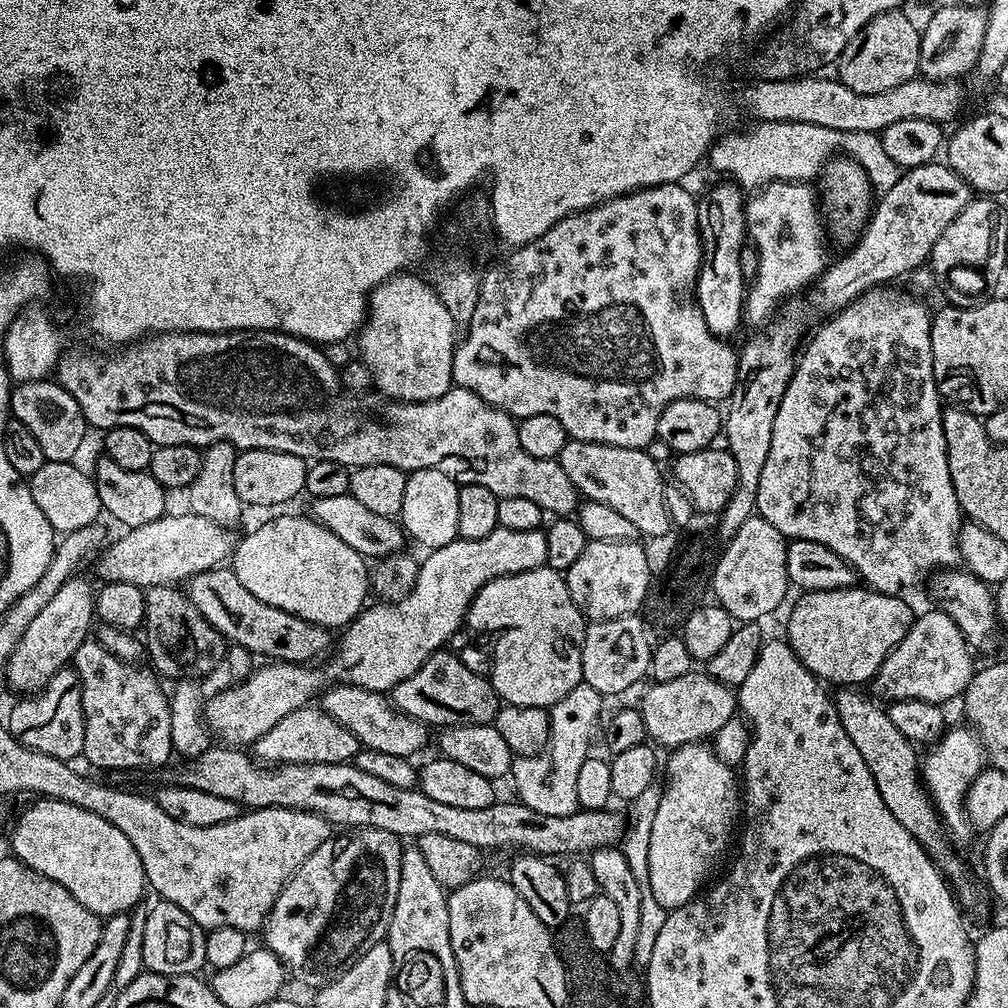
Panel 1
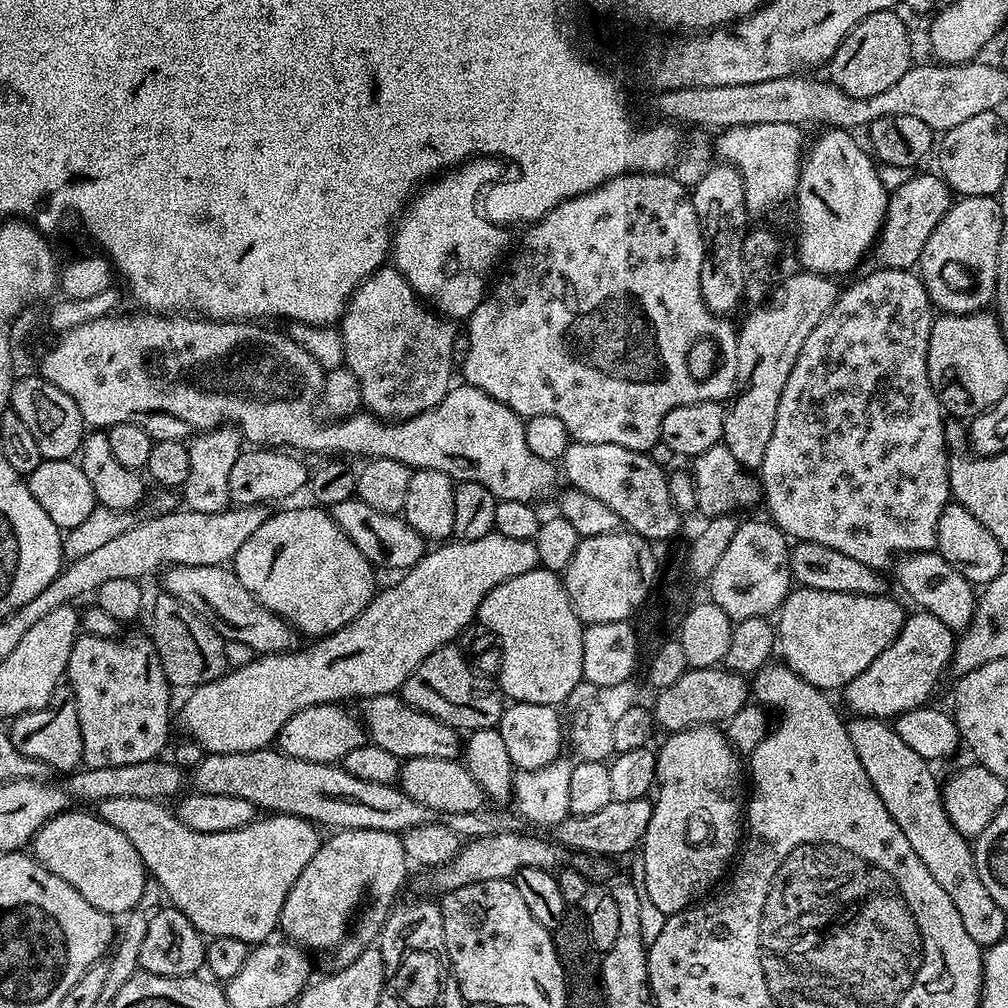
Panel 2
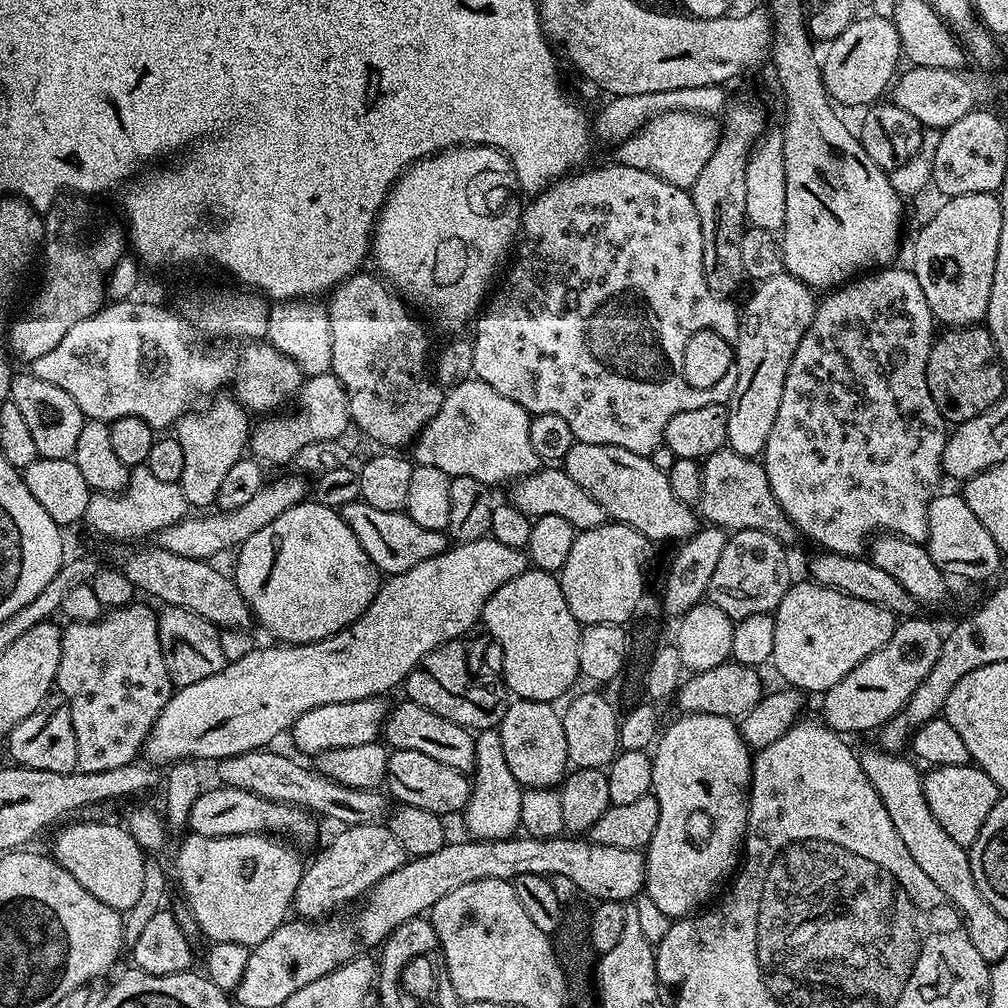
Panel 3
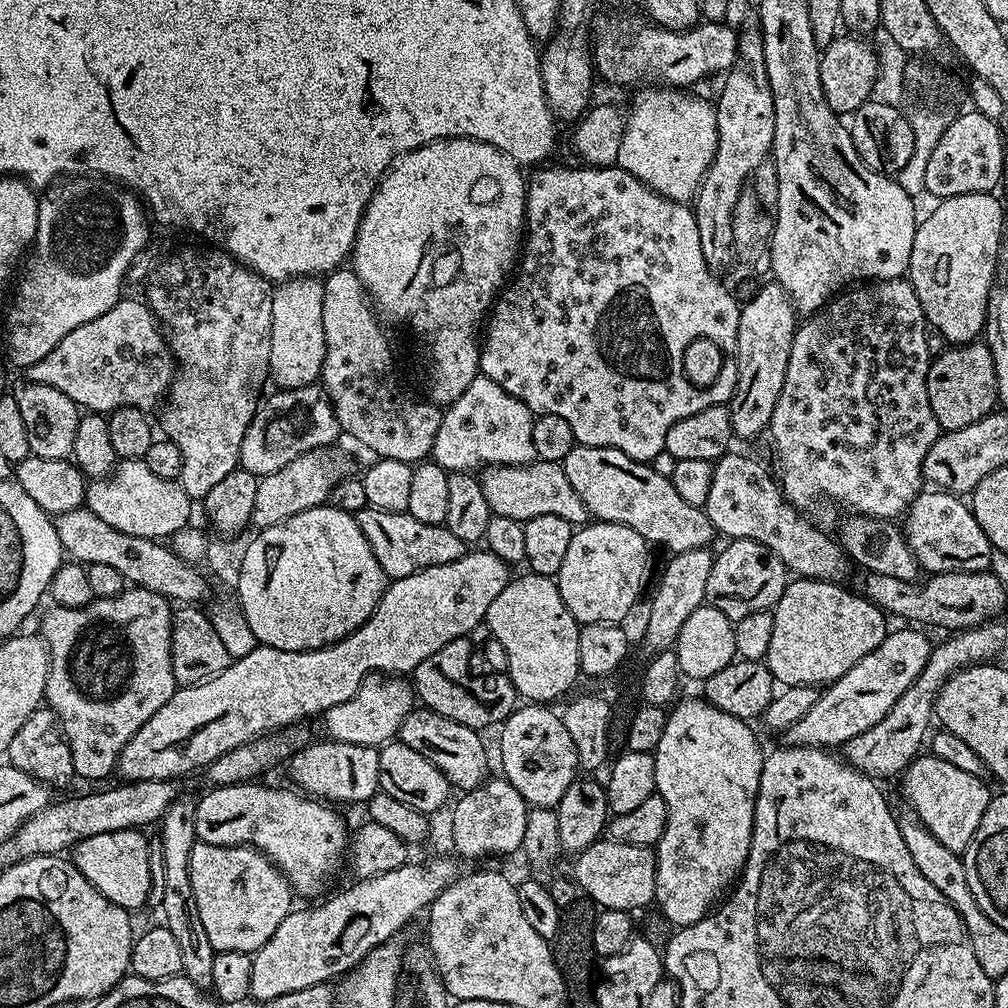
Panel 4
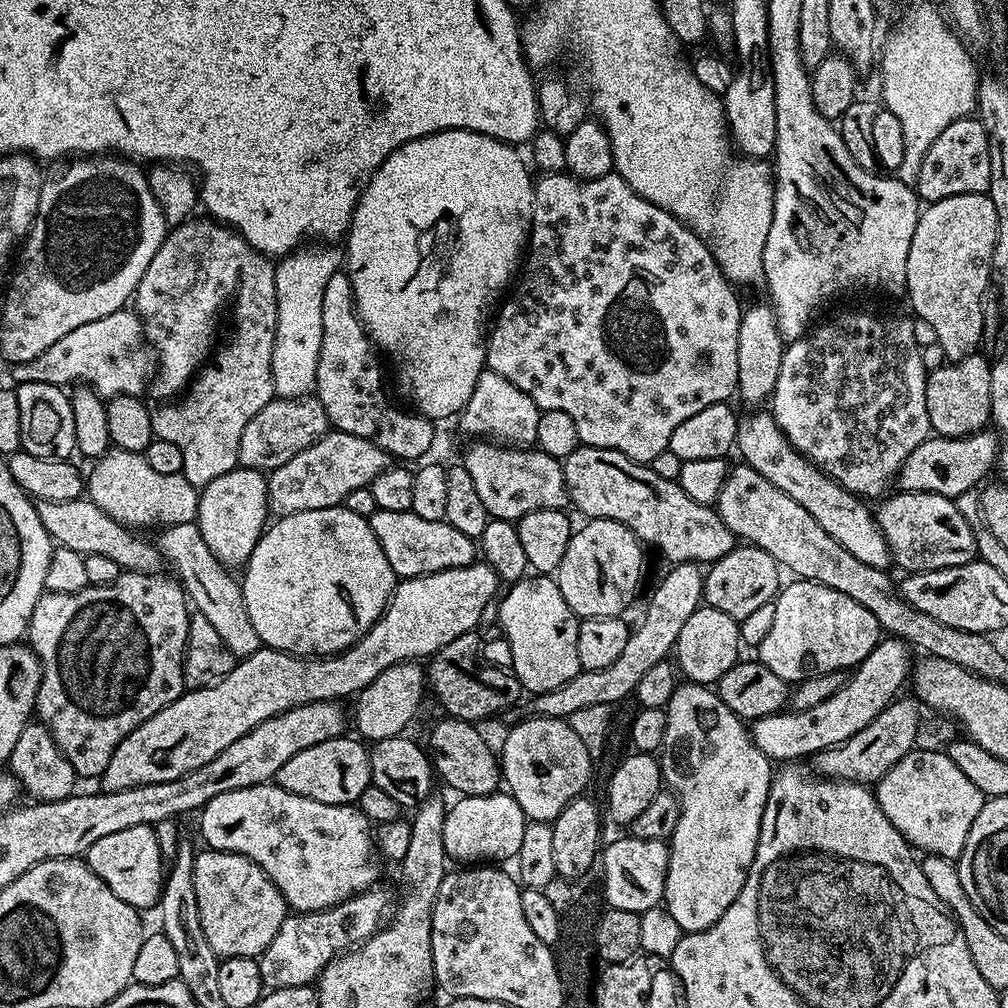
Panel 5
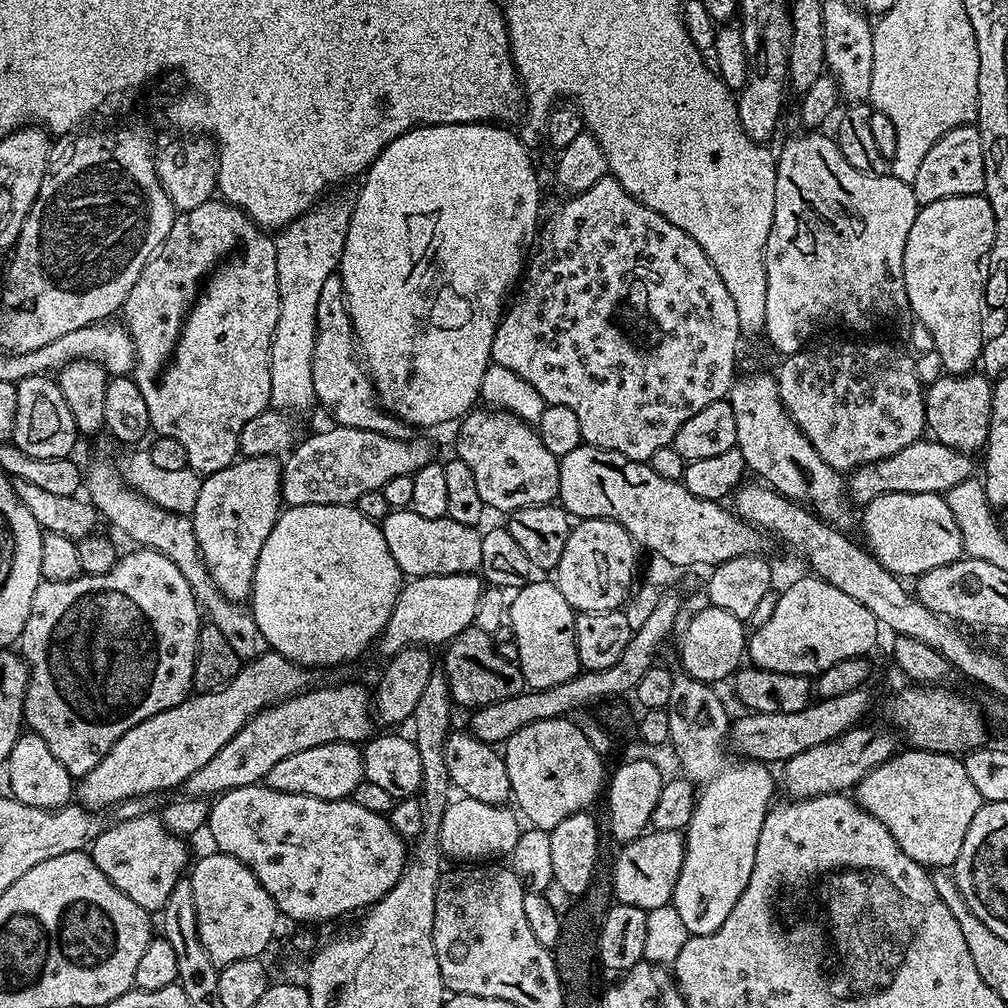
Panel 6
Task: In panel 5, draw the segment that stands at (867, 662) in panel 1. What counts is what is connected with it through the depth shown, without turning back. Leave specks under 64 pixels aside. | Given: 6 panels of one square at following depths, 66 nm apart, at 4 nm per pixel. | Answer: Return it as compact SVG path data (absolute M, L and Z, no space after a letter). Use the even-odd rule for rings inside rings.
M796 578L791 582L793 584L785 583L781 587L774 601L774 623L758 649L760 663L774 670L778 678L799 682L809 676L852 670L880 645L882 629L878 618L874 618L874 614L870 614L862 602L854 602L854 598L846 598L846 594L830 590L830 586L815 584L813 580Z

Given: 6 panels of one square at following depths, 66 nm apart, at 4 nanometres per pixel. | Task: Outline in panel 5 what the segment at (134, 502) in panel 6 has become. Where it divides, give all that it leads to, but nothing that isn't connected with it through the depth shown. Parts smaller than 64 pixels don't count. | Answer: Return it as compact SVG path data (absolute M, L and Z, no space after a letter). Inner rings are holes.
M175 524L163 529L155 537L154 543L160 549L160 555L173 568L171 571L184 585L184 595L194 605L195 611L214 625L214 631L226 642L226 650L238 658L243 658L260 651L262 645L258 638L258 630L254 630L254 622L250 622L250 614L246 614L244 589L241 581L227 572L220 557L213 554L210 546L206 546L206 538L202 538L200 525Z

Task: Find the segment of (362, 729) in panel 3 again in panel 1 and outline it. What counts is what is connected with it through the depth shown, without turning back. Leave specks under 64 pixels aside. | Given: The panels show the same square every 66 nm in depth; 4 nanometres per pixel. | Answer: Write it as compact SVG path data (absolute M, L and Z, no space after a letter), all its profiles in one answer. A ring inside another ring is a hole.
M309 706L295 708L294 714L286 714L282 718L282 722L268 725L262 738L256 739L254 756L257 761L269 766L273 764L346 764L355 761L356 754L360 749L358 738L354 738L354 734L350 734L350 730L346 730L346 726L334 722L334 718L330 718L330 714L326 714L323 708Z

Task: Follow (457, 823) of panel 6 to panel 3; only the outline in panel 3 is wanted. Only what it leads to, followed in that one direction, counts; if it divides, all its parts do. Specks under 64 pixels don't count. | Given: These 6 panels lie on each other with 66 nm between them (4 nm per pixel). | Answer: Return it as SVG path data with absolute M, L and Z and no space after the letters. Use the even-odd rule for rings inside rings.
M483 729L476 737L475 737L475 762L476 765L472 771L472 792L471 797L467 802L467 806L464 808L462 813L462 819L464 819L464 826L468 833L466 833L471 839L475 840L505 840L513 837L517 830L519 829L520 825L520 818L521 818L521 808L522 808L522 792L523 792L523 785L519 784L516 778L514 778L514 774L510 772L510 766L506 765L506 756L502 751L502 742L501 736L497 729Z

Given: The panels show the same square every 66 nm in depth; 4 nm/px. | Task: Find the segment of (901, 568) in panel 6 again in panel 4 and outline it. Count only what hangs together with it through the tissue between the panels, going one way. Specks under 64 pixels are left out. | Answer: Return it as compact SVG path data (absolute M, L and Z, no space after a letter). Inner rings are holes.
M924 490L914 498L902 520L902 531L914 558L925 573L989 571L993 546L982 534L978 518L959 495L943 490Z

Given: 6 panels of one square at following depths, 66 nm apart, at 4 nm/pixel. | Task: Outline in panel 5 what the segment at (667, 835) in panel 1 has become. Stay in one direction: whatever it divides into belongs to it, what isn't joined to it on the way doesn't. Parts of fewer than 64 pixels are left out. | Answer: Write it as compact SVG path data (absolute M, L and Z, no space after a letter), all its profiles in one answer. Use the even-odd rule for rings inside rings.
M686 680L677 683L665 709L666 738L660 752L661 777L679 800L678 824L669 837L663 905L685 932L709 929L729 909L745 885L758 844L762 814L774 775L773 763L753 744L745 724L707 685Z

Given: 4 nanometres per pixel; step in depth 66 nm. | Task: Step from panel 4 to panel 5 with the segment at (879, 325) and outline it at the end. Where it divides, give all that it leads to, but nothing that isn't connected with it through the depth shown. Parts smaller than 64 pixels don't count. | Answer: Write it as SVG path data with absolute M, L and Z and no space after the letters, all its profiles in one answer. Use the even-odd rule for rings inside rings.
M844 312L825 324L817 323L811 331L785 347L778 382L770 397L772 416L791 444L812 465L861 498L883 497L899 477L906 458L910 458L932 432L930 414L926 414L929 369L924 368L913 317L908 316Z

